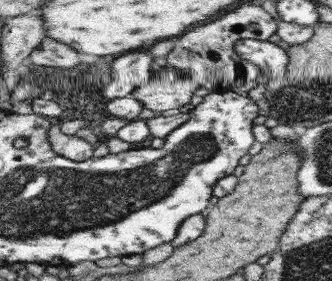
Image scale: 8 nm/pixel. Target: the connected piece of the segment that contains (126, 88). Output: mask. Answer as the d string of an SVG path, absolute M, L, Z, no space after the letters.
M148 51L121 55L112 62L111 81L104 86L101 96L109 102L132 95L135 88L152 78L153 62L154 57Z

